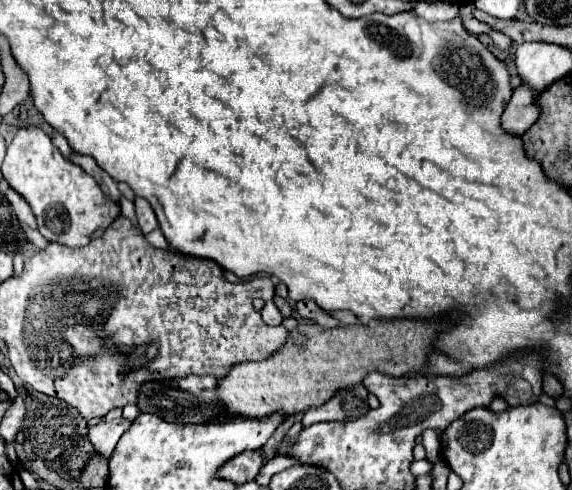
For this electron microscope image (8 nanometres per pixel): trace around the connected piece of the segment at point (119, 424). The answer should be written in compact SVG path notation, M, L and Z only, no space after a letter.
M119 418L119 420L113 420L113 422L99 422L95 426L89 428L89 442L95 450L95 454L99 454L101 458L109 458L115 444L119 442L121 434L131 426L131 422Z

